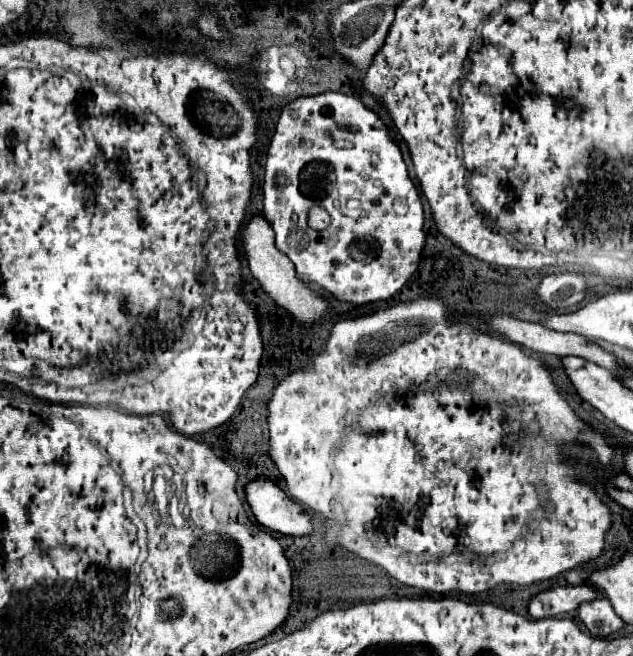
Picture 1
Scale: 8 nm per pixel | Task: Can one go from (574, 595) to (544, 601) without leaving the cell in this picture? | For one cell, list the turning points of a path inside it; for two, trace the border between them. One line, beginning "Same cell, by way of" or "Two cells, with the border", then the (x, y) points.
Same cell, by way of (563, 605), (554, 597)

